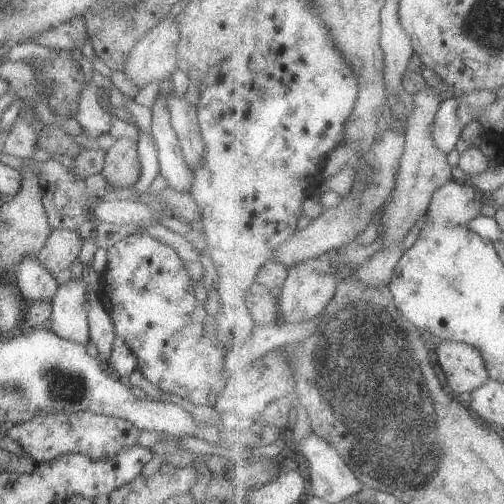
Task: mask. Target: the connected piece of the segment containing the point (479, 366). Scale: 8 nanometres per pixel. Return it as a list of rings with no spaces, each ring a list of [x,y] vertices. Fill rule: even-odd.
[[[442,341],[438,347],[438,360],[457,394],[473,393],[491,379],[485,354],[471,344]]]

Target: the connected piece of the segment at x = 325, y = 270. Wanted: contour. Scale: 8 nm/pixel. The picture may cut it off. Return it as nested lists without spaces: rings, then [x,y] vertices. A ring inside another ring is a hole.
[[[323,256],[306,260],[306,262],[292,266],[290,269],[288,280],[284,284],[284,294],[280,300],[282,322],[302,324],[302,322],[318,318],[320,314],[325,312],[333,298],[337,296],[340,282],[342,282],[340,268]]]

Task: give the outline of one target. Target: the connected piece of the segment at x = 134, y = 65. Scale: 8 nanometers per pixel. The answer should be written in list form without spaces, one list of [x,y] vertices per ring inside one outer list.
[[[170,15],[135,44],[126,59],[126,64],[124,64],[124,73],[132,80],[134,92],[150,82],[162,85],[163,81],[177,70],[176,62],[178,62],[178,54],[180,53],[177,48],[179,41],[180,24],[175,17]]]

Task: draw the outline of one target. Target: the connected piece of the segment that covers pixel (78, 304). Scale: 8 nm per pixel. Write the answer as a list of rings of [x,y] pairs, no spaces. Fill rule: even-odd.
[[[68,280],[59,284],[56,294],[52,297],[52,314],[50,314],[50,329],[52,332],[76,344],[90,342],[88,320],[88,292],[84,281]]]

